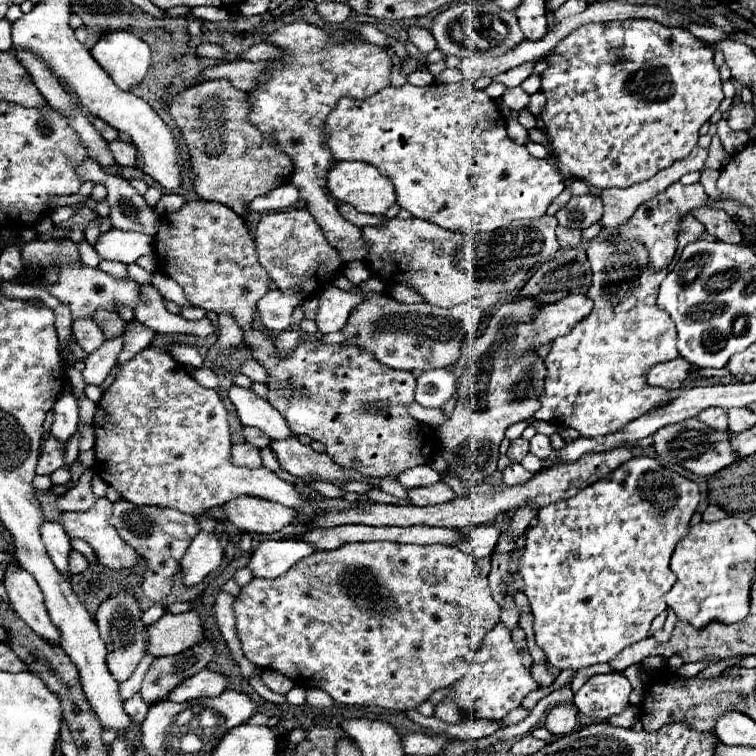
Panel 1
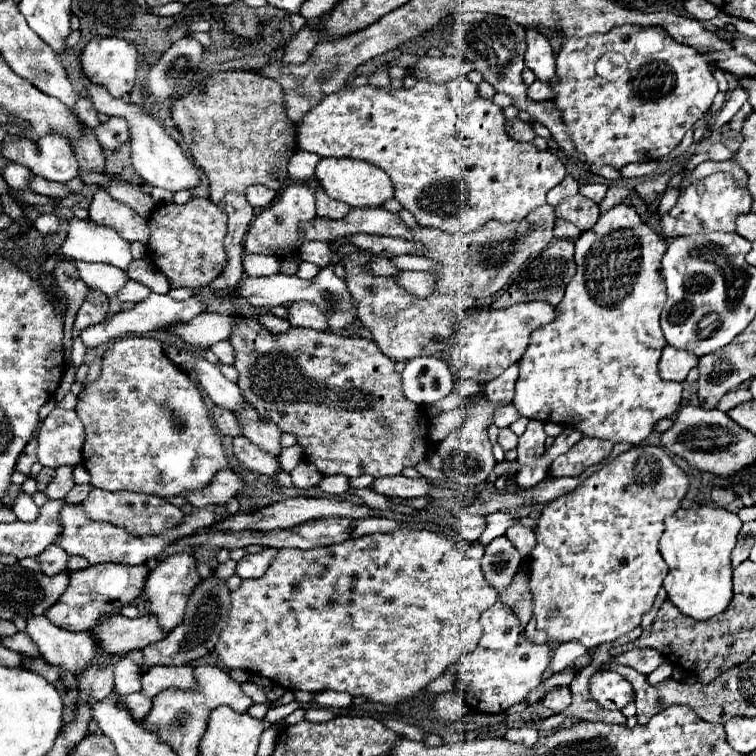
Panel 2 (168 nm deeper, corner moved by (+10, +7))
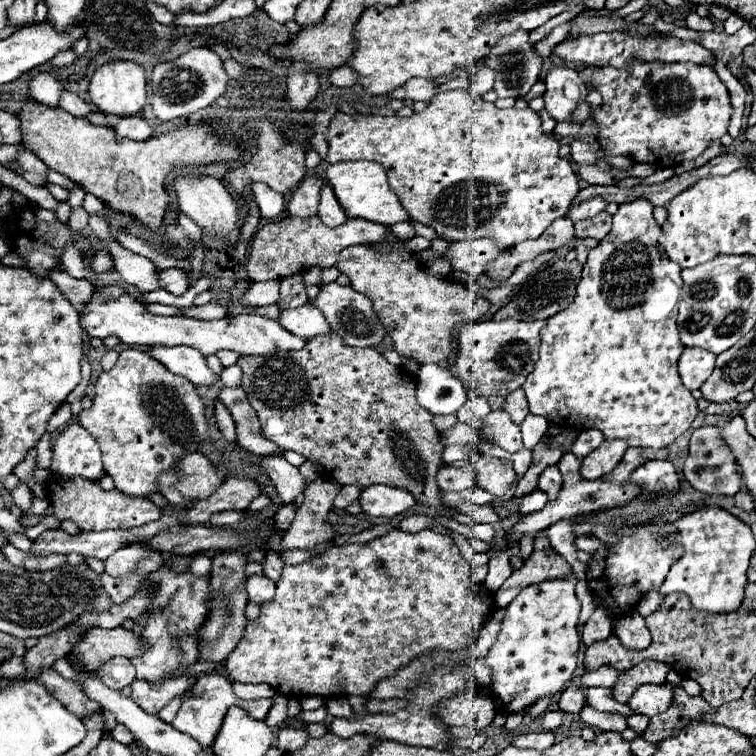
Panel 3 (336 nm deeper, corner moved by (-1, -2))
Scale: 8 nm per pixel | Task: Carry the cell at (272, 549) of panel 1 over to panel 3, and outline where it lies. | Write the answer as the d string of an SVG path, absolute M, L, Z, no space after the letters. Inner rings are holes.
M255 574L247 580L247 592L249 600L255 604L263 604L267 600L273 600L275 596L275 582L269 580L265 574Z

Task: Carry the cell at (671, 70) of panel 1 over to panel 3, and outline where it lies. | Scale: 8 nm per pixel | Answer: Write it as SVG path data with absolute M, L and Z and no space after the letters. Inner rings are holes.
M633 60L629 68L593 68L591 86L601 94L603 104L593 110L597 132L593 134L611 156L625 156L633 162L651 164L655 168L675 168L683 160L697 158L711 140L719 140L729 126L733 114L729 92L709 66L695 66L691 62L643 62Z

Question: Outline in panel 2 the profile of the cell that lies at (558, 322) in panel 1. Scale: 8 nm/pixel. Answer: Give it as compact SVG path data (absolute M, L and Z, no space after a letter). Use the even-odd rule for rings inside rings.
M546 301L520 303L508 309L482 309L478 313L466 315L460 319L458 331L454 335L454 343L450 347L450 363L452 373L462 379L472 379L478 383L488 383L500 377L512 363L516 363L526 347L530 333L544 323L550 323L556 317L556 307Z

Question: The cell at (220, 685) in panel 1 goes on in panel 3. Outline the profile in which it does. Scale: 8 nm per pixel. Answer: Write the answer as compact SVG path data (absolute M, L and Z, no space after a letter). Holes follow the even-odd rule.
M193 676L185 678L167 678L163 682L151 684L147 680L133 680L131 698L149 714L157 714L165 704L169 704L175 696L183 694L187 688L195 684Z

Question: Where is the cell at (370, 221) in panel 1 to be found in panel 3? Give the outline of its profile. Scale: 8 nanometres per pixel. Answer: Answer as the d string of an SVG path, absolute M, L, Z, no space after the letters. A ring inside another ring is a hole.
M325 184L323 190L321 190L319 218L321 218L327 226L331 226L331 228L335 228L335 226L339 226L339 224L343 224L343 222L347 220L347 214L345 214L343 208L339 206L339 202L335 200L335 194L333 194L333 190L331 190L329 184Z

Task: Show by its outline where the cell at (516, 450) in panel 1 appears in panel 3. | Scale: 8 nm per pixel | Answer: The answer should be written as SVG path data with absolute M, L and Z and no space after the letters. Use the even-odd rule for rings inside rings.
M505 410L491 411L485 418L483 428L479 430L480 436L497 446L501 446L507 452L519 452L523 448L521 442L521 428L511 422L509 414Z

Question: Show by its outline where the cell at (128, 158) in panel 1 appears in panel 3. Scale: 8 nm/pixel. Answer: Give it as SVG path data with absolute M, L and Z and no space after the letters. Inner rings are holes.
M127 116L121 118L119 124L115 126L117 138L129 138L129 140L147 140L151 138L151 128L141 116Z

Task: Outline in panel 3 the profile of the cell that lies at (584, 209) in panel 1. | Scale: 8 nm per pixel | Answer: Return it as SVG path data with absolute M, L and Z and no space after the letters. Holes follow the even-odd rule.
M599 212L595 218L585 218L575 222L575 236L577 238L595 238L601 240L611 230L611 216L607 212Z

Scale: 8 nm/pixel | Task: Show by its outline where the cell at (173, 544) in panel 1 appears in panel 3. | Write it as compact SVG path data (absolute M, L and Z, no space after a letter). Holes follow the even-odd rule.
M53 478L49 482L49 500L53 502L53 514L59 520L73 520L85 532L101 532L113 528L135 528L161 518L161 508L157 508L147 498L129 498L119 490L101 490L97 480L85 478Z

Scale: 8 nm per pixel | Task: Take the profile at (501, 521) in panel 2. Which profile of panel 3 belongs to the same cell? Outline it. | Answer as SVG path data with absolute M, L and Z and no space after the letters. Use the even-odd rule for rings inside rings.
M560 520L543 530L543 534L547 534L549 542L553 542L551 546L573 566L575 576L577 578L585 578L585 564L577 562L575 558L575 548L573 548L573 540L575 536L571 534L571 524L573 520Z

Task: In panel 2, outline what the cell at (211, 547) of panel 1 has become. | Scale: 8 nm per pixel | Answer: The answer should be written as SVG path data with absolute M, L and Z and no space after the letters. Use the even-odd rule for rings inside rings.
M188 553L176 555L176 557L168 557L168 561L162 561L160 565L156 565L156 569L148 575L146 579L146 603L148 603L148 613L158 617L160 629L170 633L172 629L176 629L182 621L184 621L184 609L186 609L186 601L192 595L192 589L200 583L200 575L196 571L194 565L194 557Z

